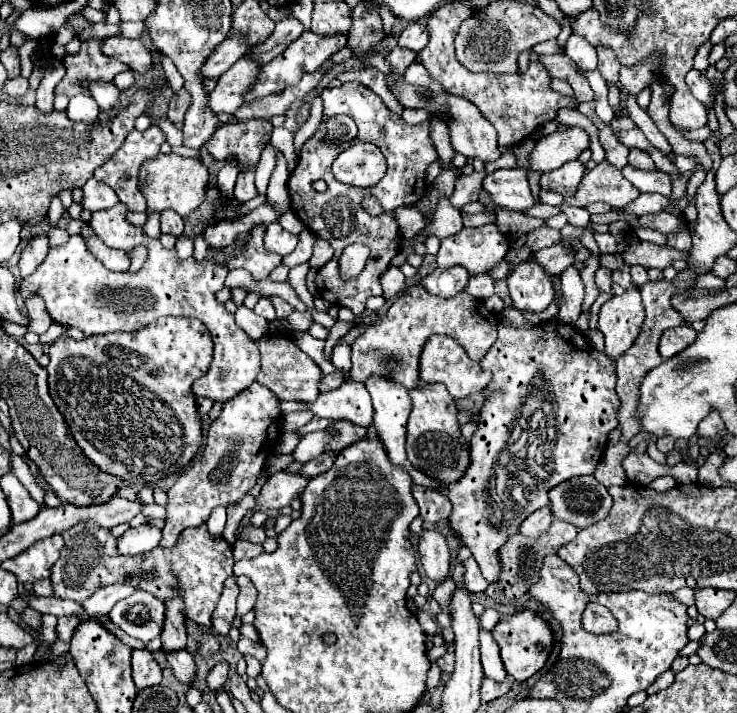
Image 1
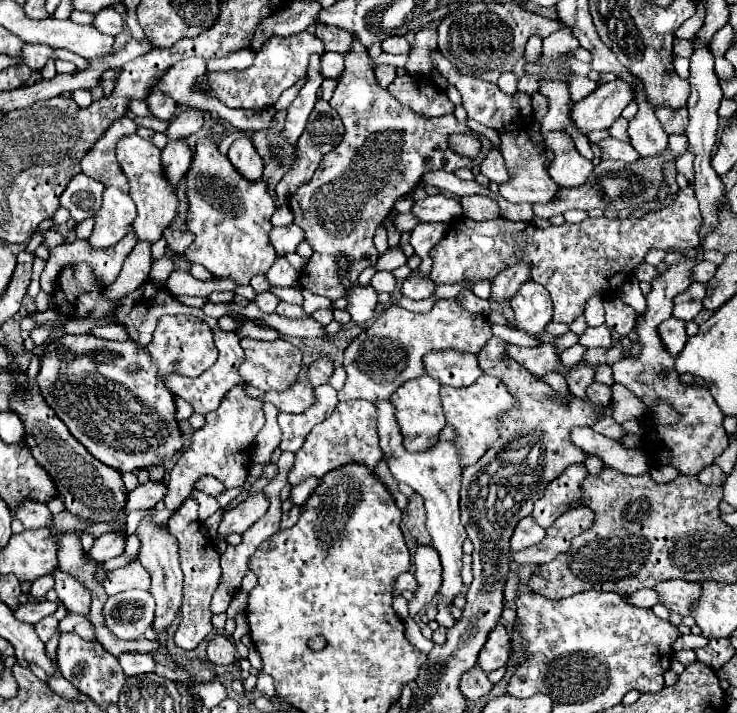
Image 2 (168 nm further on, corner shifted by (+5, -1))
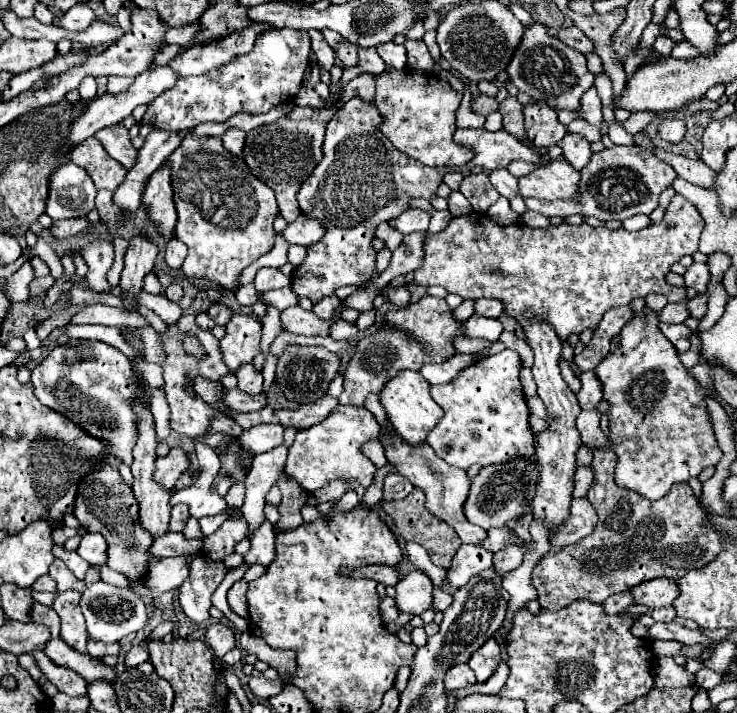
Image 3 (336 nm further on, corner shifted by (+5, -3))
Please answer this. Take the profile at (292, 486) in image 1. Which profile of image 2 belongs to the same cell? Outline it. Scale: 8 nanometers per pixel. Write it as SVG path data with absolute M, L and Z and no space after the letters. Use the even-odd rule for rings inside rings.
M263 490L259 492L251 492L251 496L241 502L237 508L225 512L221 524L219 524L219 532L221 534L231 534L231 532L239 532L243 534L249 526L253 526L269 508L269 500L267 494Z

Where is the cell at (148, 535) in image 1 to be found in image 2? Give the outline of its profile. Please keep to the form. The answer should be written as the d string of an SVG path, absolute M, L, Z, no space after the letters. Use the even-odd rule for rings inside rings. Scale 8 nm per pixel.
M111 532L111 534L103 534L95 540L93 548L89 550L91 558L99 560L99 562L107 562L111 558L117 558L123 554L127 544L127 536L119 534L119 532Z

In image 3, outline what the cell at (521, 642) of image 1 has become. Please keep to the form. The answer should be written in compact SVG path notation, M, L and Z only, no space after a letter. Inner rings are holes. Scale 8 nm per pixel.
M489 638L475 654L471 654L471 658L469 658L467 664L469 664L471 670L475 672L477 682L483 684L483 682L495 672L499 660L501 660L501 656L499 656L499 646L497 646L497 642L495 642L493 638Z

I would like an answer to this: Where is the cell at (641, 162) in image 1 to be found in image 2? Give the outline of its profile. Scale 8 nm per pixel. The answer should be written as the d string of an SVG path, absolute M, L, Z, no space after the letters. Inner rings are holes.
M619 118L611 128L609 128L611 136L621 140L621 142L627 142L627 120L625 118Z

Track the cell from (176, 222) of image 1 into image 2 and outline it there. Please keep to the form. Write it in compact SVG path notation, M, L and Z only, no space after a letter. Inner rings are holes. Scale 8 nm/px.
M165 228L163 238L167 240L167 244L173 252L185 252L185 248L193 242L191 232L179 232L179 230L171 230L171 228Z

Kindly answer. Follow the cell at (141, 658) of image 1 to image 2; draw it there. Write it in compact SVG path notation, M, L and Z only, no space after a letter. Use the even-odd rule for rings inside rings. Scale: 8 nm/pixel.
M125 652L119 656L119 664L123 666L127 676L139 676L147 672L155 672L155 660L151 654L137 654L137 652Z

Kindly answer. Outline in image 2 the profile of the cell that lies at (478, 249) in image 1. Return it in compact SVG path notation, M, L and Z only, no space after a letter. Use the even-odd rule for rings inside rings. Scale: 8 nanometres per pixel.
M687 186L679 192L677 200L659 212L647 212L643 218L619 218L609 220L587 218L581 224L563 224L551 228L537 228L527 222L511 222L505 218L475 222L469 218L455 220L447 234L429 252L433 268L429 278L437 284L453 284L461 280L477 282L483 278L495 278L507 266L523 260L533 266L531 278L545 286L553 298L553 322L571 324L591 294L609 294L617 290L625 280L633 276L633 270L643 262L649 248L695 248L699 244L699 226L703 218L695 200L693 188Z

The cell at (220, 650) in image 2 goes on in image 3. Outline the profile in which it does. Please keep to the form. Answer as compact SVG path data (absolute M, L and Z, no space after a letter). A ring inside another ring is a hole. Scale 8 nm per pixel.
M215 622L207 628L207 644L213 648L217 658L223 658L235 646L235 630L229 624Z

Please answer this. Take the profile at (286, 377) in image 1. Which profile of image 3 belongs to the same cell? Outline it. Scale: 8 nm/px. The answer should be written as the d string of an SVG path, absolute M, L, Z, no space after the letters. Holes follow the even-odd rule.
M243 364L243 366L235 372L235 376L237 376L237 380L239 380L237 388L239 388L239 390L243 390L245 394L255 396L255 394L259 394L259 392L261 392L263 376L261 376L261 372L257 372L251 364Z

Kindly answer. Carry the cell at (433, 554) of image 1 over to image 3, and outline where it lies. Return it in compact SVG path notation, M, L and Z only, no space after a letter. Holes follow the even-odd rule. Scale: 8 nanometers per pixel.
M415 570L415 572L407 574L407 576L403 576L397 582L395 590L397 590L395 604L397 604L399 612L419 616L419 614L423 614L425 610L431 608L433 584L431 584L427 574Z

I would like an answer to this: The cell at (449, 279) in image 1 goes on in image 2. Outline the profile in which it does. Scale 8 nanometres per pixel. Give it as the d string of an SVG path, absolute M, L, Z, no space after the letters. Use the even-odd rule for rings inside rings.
M411 274L409 278L403 280L401 294L407 298L413 298L413 300L425 300L435 294L435 286L437 284L431 278L421 276L421 274Z

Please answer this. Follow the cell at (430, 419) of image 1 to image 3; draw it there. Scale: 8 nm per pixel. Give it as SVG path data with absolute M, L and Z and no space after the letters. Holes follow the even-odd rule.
M401 370L395 378L391 378L387 386L383 386L383 390L379 392L379 400L397 434L409 444L425 442L429 430L435 428L439 418L443 418L441 406L437 406L437 402L429 396L429 382L413 370Z

